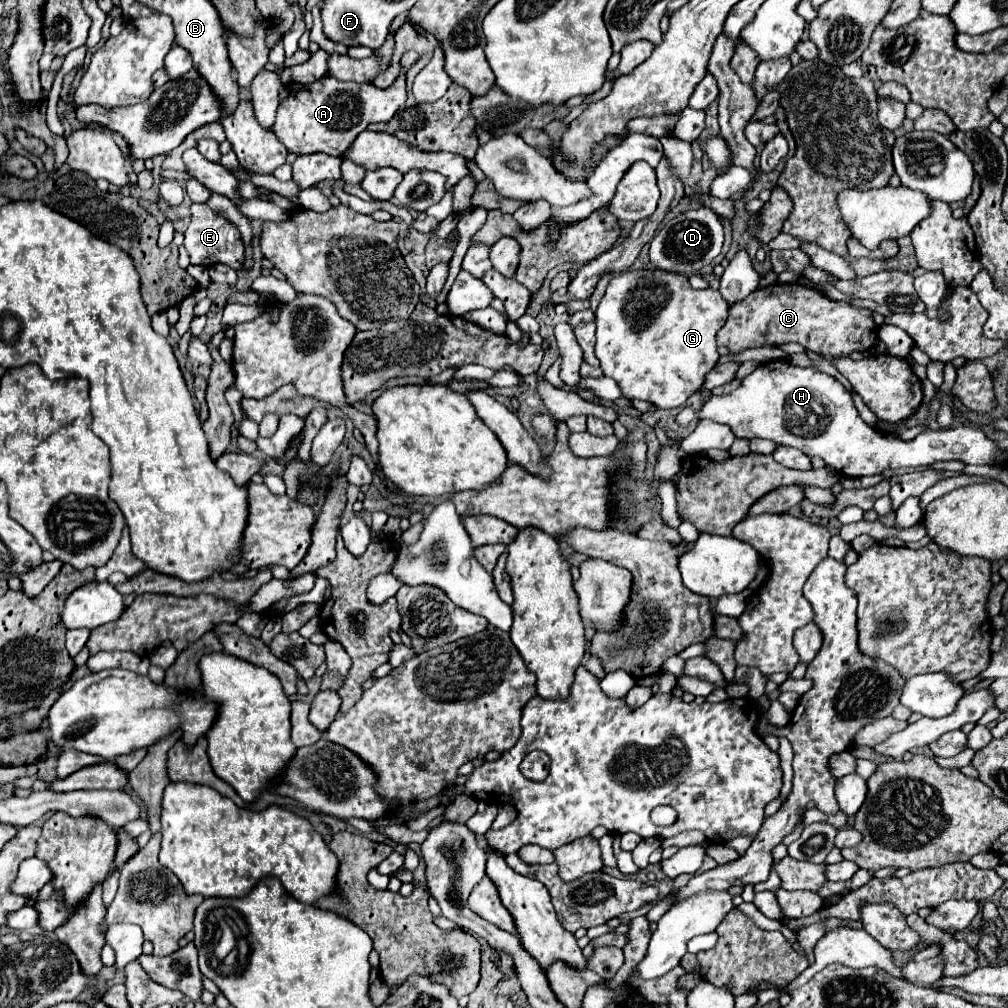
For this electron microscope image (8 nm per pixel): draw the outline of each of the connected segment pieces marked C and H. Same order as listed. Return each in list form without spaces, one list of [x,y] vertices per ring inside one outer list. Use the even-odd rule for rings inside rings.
[[[775,282],[771,286],[765,286],[765,288],[759,288],[759,290],[751,292],[745,300],[731,306],[725,326],[717,332],[716,343],[718,346],[724,345],[733,354],[739,354],[747,348],[781,346],[781,344],[797,342],[803,348],[807,348],[811,352],[817,352],[821,356],[839,358],[839,356],[851,356],[853,352],[869,352],[877,344],[877,332],[879,332],[879,328],[873,322],[873,312],[867,310],[867,308],[853,308],[845,302],[829,300],[819,290],[797,284],[797,282],[793,282],[793,284]]]
[[[785,360],[761,364],[753,374],[743,378],[741,388],[727,396],[711,396],[697,412],[683,408],[677,424],[689,424],[695,418],[709,418],[729,424],[735,436],[769,438],[775,444],[799,448],[809,458],[825,460],[825,466],[843,476],[885,474],[897,468],[929,466],[937,460],[963,460],[967,464],[991,464],[997,446],[979,428],[925,430],[913,440],[901,440],[897,434],[883,434],[861,420],[845,386],[829,374],[813,368],[791,366]]]

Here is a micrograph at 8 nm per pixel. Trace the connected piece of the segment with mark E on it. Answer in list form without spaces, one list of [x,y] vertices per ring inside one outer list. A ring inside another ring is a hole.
[[[193,204],[191,206],[191,224],[185,230],[185,250],[191,256],[191,264],[229,264],[235,270],[241,270],[245,262],[245,244],[239,236],[239,230],[225,218],[217,216],[213,210],[209,210],[205,204]]]

